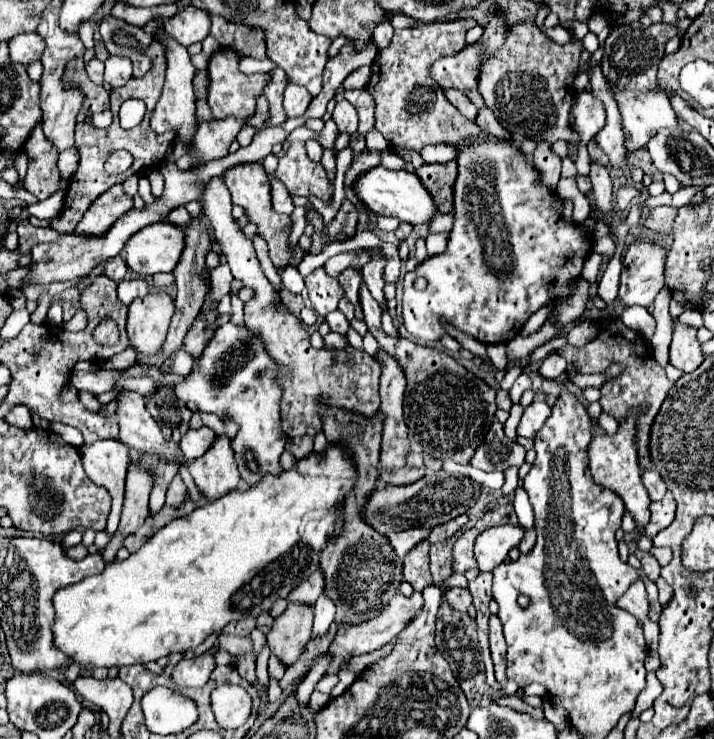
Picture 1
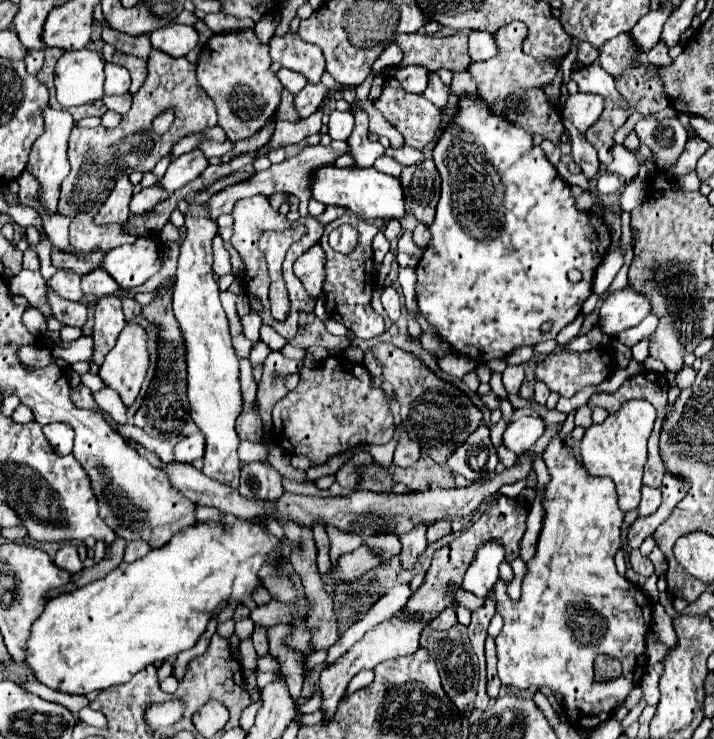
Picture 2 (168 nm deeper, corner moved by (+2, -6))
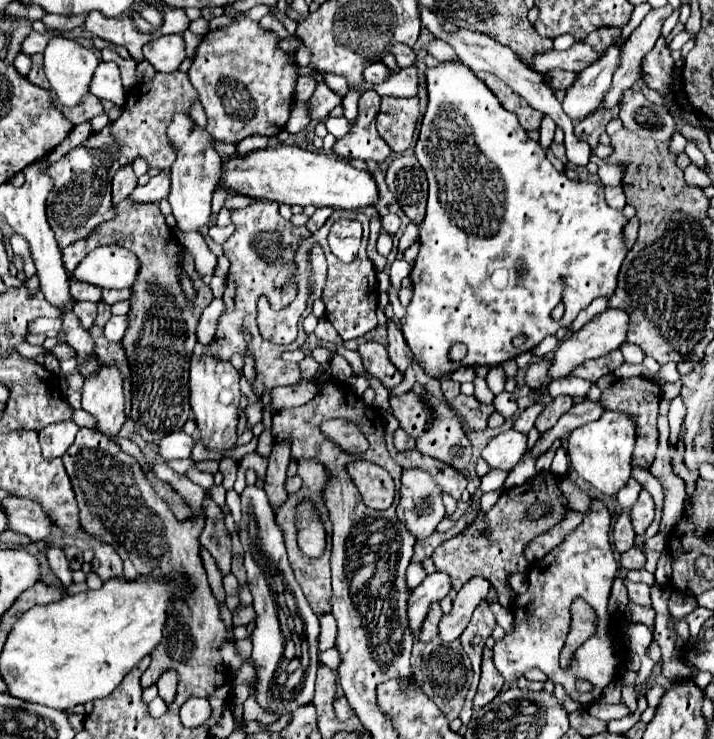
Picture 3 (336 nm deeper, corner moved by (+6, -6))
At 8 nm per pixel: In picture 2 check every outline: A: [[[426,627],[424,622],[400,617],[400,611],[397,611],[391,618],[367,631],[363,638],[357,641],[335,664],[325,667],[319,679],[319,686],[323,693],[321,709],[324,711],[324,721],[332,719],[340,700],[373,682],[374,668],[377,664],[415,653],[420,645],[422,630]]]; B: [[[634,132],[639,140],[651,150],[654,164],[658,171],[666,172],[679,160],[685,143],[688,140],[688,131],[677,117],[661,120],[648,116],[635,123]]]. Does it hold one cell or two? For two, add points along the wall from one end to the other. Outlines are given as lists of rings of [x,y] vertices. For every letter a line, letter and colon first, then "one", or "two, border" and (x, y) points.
A: two, border (373, 670), (361, 669), (346, 685), (344, 697)
B: one

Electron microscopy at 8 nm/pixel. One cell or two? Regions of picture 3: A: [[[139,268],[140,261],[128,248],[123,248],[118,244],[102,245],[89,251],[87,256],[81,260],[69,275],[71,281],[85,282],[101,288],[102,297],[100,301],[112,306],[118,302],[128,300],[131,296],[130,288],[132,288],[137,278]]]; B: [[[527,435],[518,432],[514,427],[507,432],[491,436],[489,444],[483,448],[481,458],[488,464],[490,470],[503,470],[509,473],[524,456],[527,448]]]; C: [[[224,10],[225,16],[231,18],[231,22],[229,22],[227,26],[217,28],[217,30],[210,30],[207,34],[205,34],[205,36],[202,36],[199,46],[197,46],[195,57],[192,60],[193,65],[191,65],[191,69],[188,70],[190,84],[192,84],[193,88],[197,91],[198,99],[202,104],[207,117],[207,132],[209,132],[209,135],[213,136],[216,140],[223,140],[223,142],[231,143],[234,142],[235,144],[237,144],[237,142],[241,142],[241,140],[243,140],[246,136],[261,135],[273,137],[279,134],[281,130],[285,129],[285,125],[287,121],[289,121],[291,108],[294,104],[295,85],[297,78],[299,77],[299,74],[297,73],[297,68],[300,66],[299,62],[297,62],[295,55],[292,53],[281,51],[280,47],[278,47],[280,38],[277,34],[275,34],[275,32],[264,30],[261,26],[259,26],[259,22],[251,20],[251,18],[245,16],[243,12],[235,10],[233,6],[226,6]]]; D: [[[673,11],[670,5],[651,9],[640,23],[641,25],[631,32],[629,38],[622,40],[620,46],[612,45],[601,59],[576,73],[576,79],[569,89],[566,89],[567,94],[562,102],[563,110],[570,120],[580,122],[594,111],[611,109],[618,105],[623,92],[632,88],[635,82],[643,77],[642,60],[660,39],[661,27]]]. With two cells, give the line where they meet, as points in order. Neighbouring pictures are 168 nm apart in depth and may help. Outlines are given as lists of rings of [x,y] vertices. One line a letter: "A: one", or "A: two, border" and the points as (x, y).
A: two, border (129, 288), (104, 287), (102, 289)
B: one
C: one
D: two, border (620, 46), (619, 62), (611, 76), (610, 85), (596, 110)

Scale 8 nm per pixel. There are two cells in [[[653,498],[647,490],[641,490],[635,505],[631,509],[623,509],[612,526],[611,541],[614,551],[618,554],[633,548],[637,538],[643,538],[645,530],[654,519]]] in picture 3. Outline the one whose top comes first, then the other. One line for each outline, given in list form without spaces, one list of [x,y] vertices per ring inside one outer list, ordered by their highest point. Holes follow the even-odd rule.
[[[641,490],[639,497],[630,509],[630,519],[633,531],[637,538],[643,538],[645,530],[649,528],[654,519],[654,503],[653,498],[647,490]]]
[[[623,509],[612,526],[612,547],[616,553],[623,554],[630,548],[633,548],[636,539],[630,519],[630,509]]]

